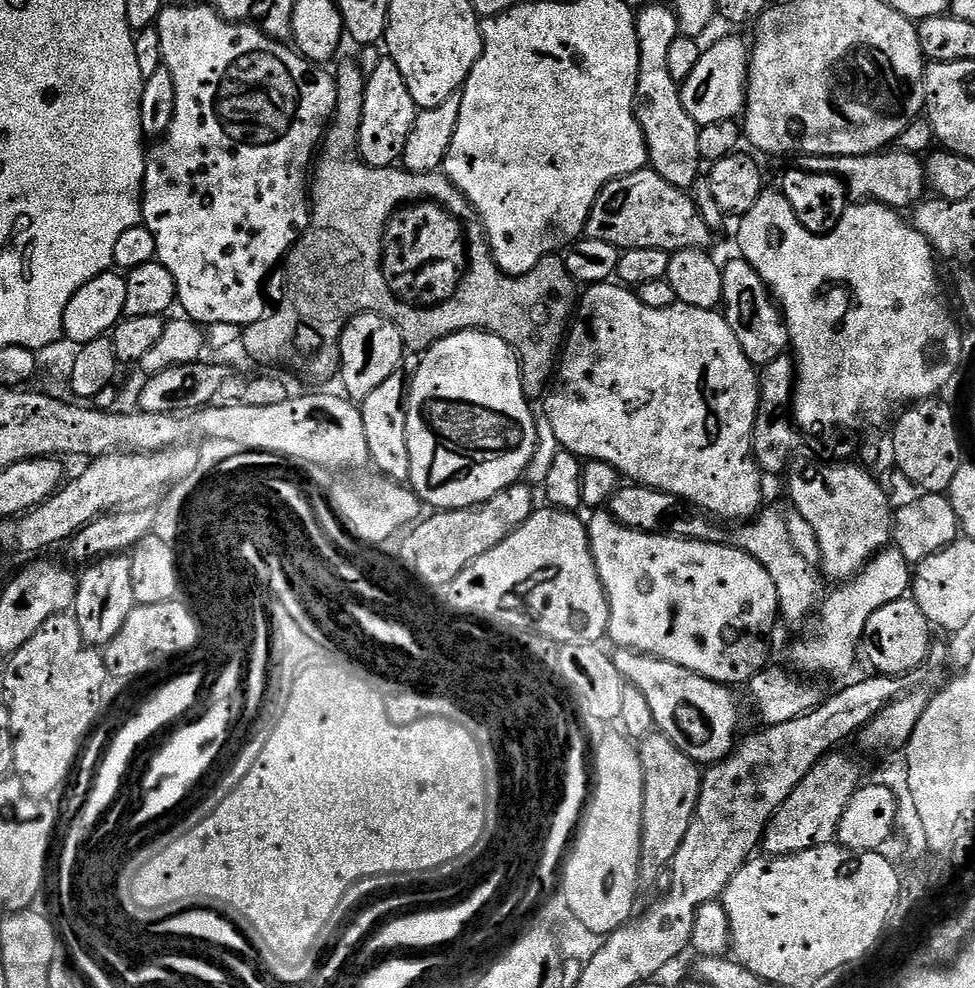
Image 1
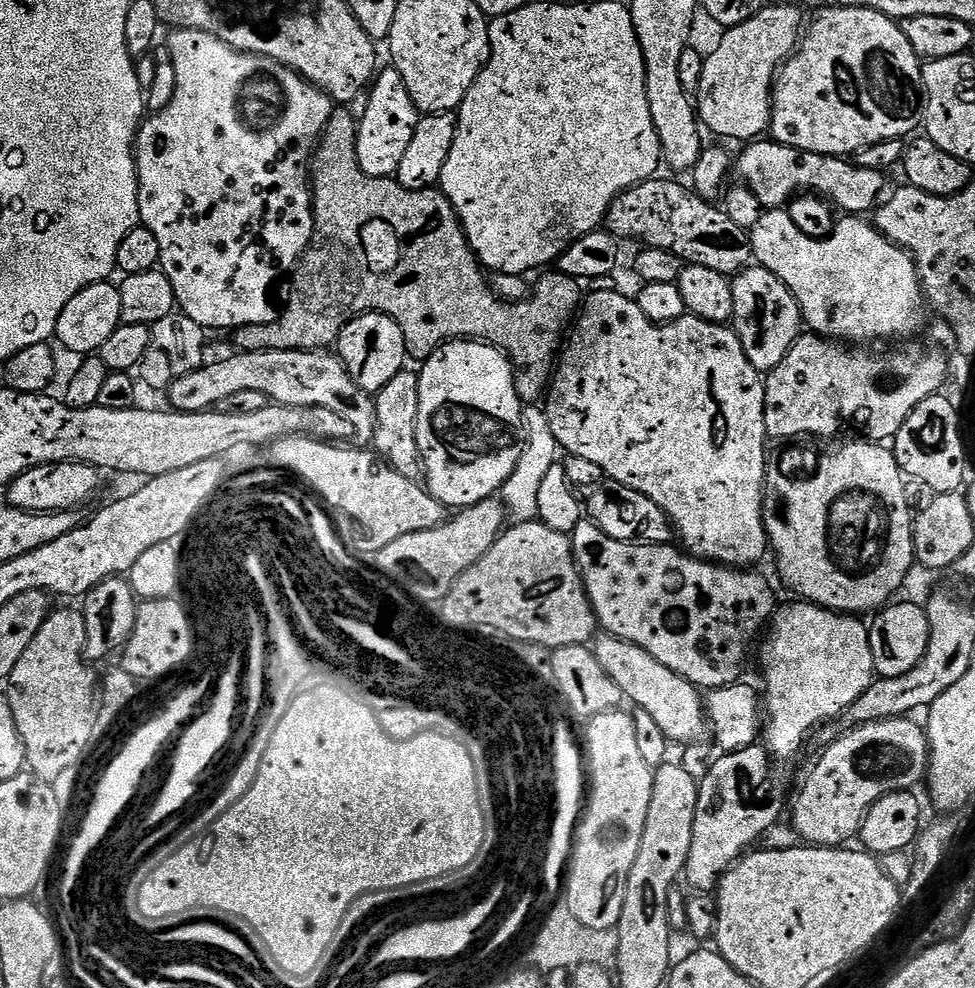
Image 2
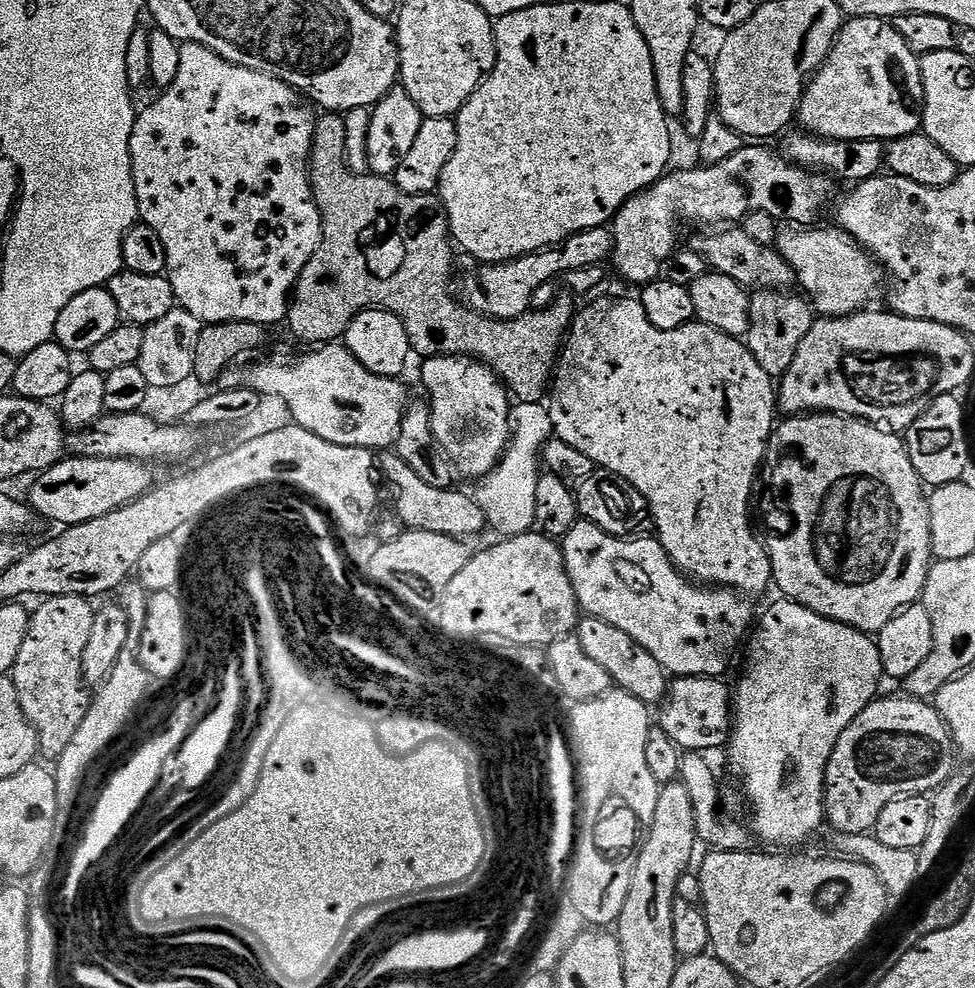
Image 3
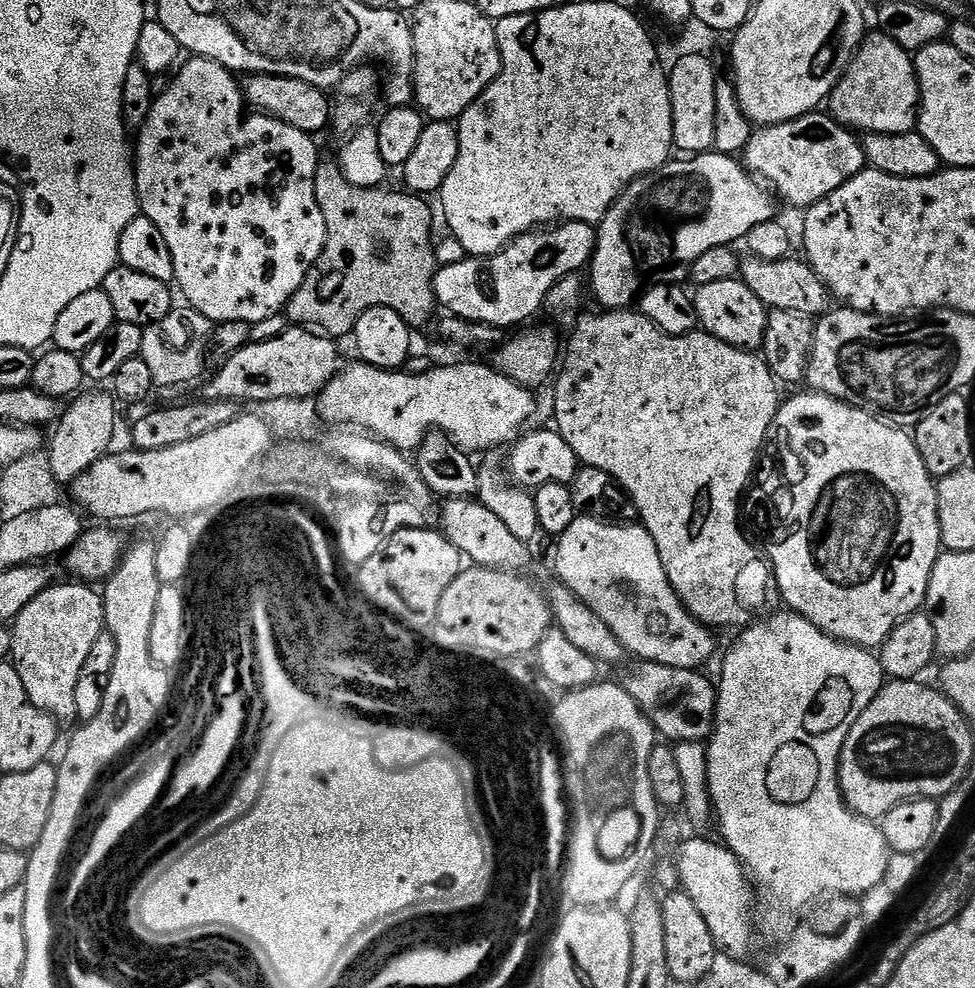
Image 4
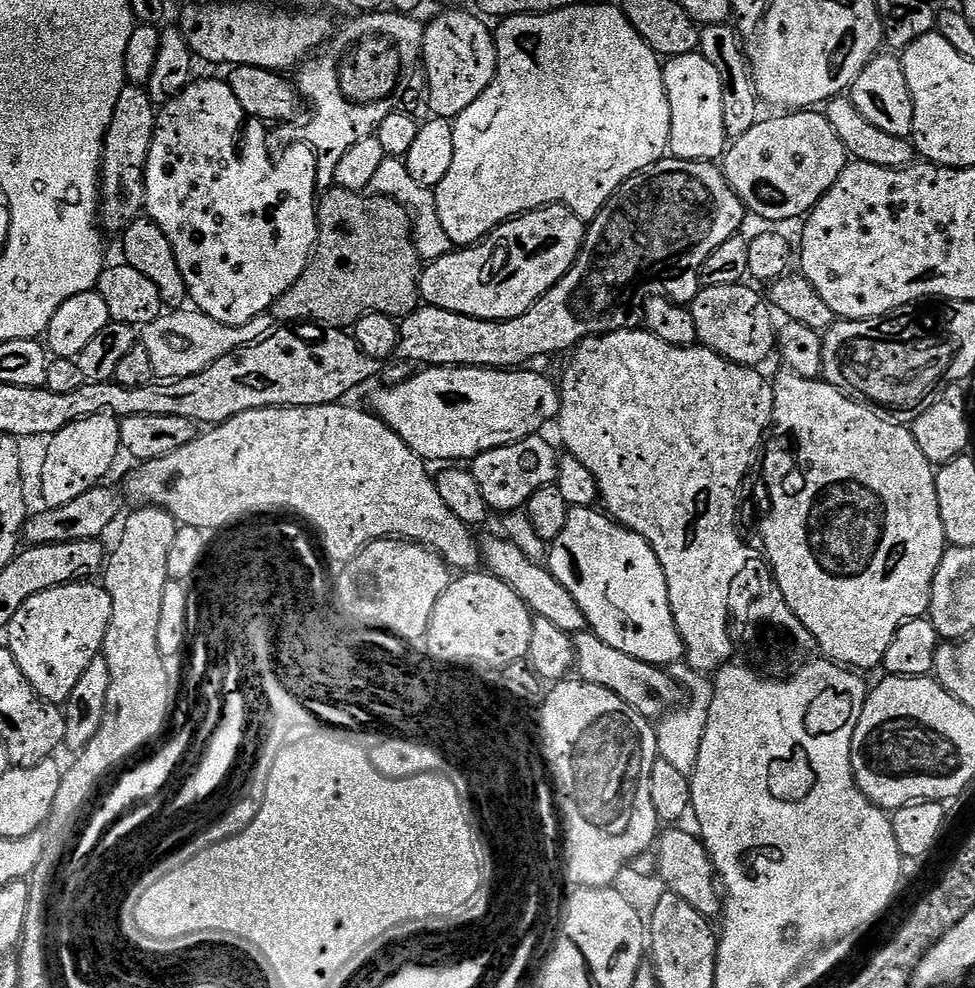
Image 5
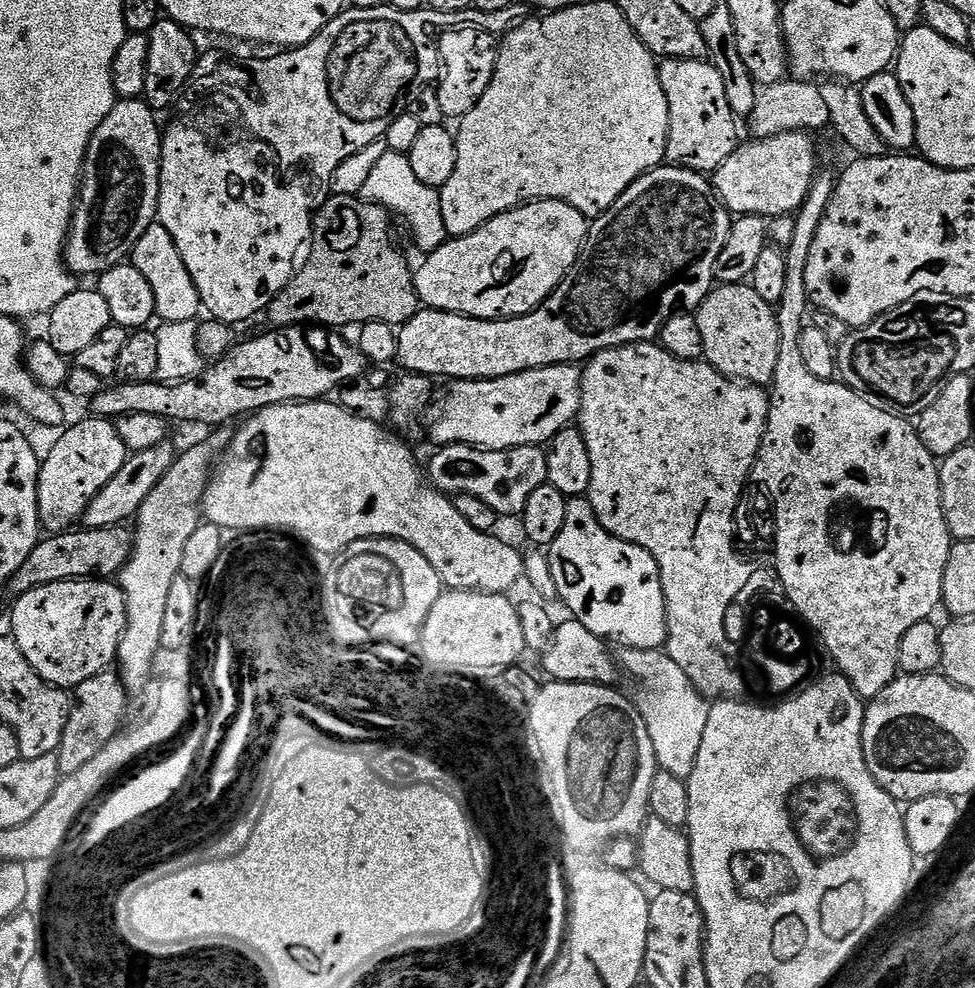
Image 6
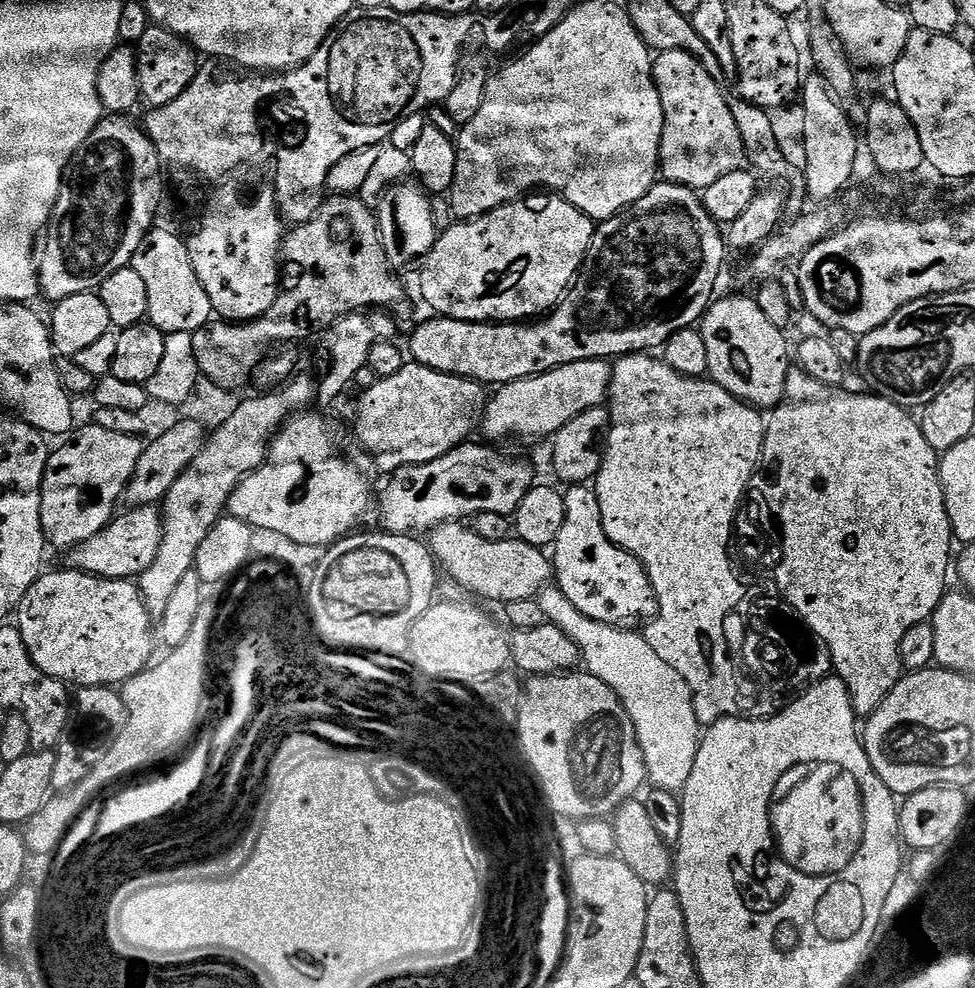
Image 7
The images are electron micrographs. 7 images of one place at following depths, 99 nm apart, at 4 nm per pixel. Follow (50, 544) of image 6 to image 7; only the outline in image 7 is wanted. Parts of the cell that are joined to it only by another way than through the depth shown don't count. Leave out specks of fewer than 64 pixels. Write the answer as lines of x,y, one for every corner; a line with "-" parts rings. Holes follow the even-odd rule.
141,504
128,511
132,512
121,511
102,531
94,534
94,538
86,538
86,542
67,553
72,563
69,565
75,571
107,580
132,580
152,565
154,558
158,558
158,546
162,546
164,537
161,509
154,504

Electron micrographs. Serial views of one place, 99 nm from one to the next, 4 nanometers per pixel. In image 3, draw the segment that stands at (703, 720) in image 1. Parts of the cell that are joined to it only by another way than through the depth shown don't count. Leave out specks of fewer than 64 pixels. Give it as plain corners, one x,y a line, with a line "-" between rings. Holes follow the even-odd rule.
585,615
577,623
574,635
582,650
586,650
586,655
598,662
598,666
602,666
606,674
610,674
613,685
619,691
628,692
649,706
659,705
667,696
670,680
664,668
645,648
638,646
638,642
634,642
634,638
626,634
626,630
618,630
618,626
610,626
610,622
596,616

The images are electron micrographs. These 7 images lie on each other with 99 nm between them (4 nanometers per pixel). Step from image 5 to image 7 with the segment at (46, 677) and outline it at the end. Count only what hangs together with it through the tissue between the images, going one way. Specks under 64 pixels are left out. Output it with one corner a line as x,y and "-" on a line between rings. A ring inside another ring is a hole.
45,571
34,586
30,586
26,598
22,598
14,616
22,642
26,642
26,650
34,666
38,666
42,674
61,680
63,684
76,688
123,686
142,669
149,667
153,659
154,617
146,610
139,587
132,580
107,580
85,572
67,571

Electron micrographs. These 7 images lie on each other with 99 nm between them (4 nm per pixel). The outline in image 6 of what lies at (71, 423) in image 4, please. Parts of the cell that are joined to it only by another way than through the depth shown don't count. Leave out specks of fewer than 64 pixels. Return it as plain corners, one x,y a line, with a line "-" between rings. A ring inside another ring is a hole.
87,418
73,428
65,427
43,457
38,478
38,510
43,531
48,534
75,529
83,521
90,502
122,470
129,450
118,438
115,423
103,418

